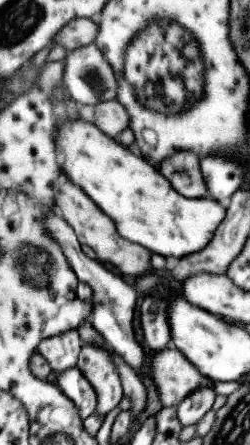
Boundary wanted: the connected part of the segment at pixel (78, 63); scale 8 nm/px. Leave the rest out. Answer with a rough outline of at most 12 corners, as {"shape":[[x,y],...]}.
{"shape":[[95,43],[63,60],[77,104],[115,100],[115,71]]}

